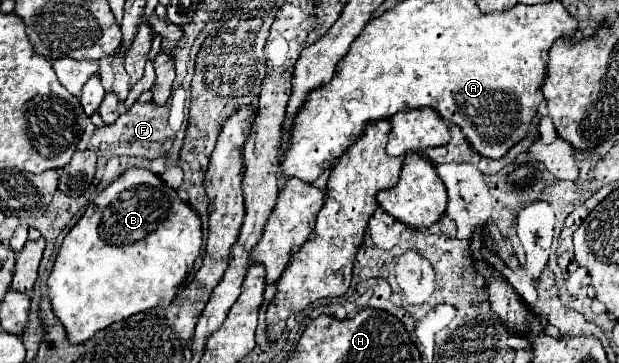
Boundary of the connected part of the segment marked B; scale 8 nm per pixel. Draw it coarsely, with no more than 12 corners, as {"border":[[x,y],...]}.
{"border":[[127,169],[47,279],[69,343],[167,307],[201,219]]}

